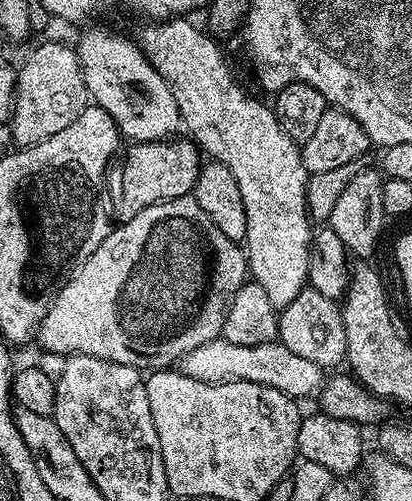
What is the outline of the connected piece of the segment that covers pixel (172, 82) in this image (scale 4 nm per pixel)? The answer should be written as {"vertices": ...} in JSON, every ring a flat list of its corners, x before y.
{"vertices":[[171,17,157,25,146,25,150,27,143,29,141,39,146,58,172,89,181,122,191,131,189,134,193,142,205,154,207,151,213,162,223,163,232,177,236,177,236,185,240,185,240,197,244,197,244,213,248,217,244,250,249,274,253,282,264,289,268,301,272,301,276,309,286,308,289,303,296,301,298,294,307,286,312,262,312,216,310,208,306,206,308,172,302,160,302,148,292,141,292,137,288,137,288,133,284,133,273,110,267,104,265,107,260,100,253,99,234,80,221,49,213,43,215,40,205,30,202,32,200,28,193,27,188,20,186,17]]}

